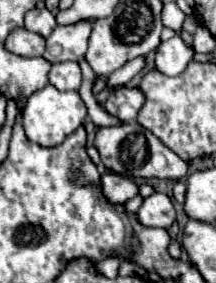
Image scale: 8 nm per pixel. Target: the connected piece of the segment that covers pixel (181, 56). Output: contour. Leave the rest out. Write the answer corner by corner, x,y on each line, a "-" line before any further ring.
179,35
163,41
155,53
155,67
163,75
179,75
193,59
193,49
183,43

